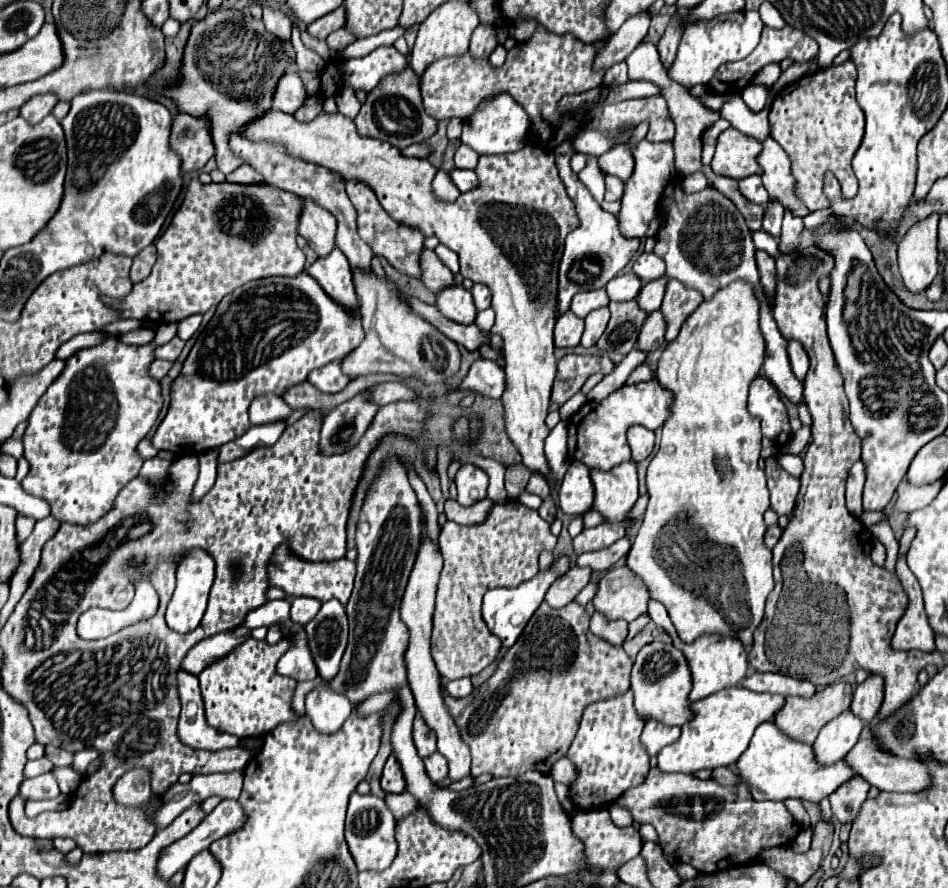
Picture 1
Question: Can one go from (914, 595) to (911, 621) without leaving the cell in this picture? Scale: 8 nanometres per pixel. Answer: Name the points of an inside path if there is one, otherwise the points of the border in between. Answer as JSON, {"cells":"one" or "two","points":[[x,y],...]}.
{"cells":"one","points":[[913,608]]}

